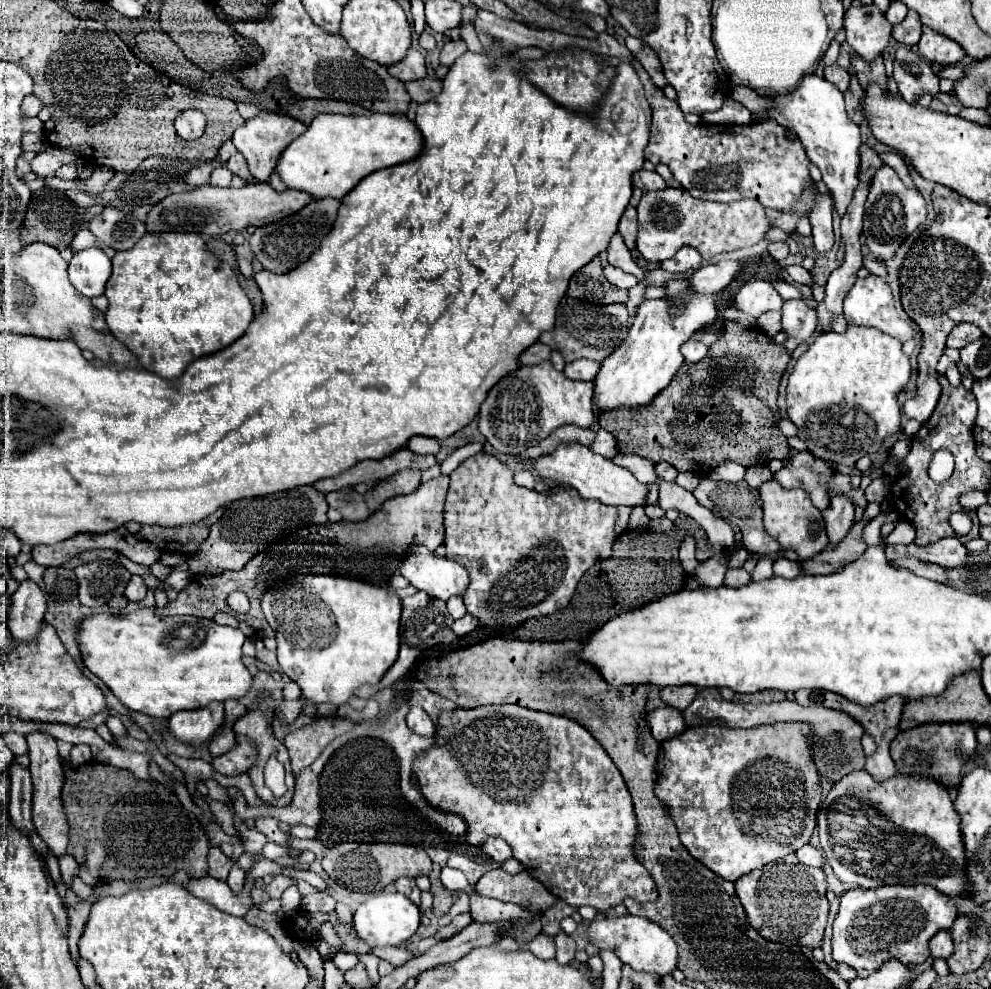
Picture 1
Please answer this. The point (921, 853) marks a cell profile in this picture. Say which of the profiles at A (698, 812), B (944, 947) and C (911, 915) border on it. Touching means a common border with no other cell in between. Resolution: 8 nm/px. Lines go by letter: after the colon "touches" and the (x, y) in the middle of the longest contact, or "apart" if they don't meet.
A: touches (816, 814)
B: apart
C: touches (906, 884)

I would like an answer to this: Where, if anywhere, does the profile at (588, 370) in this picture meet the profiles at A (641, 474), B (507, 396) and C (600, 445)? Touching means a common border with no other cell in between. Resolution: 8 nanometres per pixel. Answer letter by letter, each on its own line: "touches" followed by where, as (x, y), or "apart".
A: apart
B: touches (574, 379)
C: apart

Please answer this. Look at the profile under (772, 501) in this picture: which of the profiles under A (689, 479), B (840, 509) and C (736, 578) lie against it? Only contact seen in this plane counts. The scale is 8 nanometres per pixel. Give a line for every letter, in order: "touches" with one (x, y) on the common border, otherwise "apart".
A: apart
B: touches (824, 526)
C: apart

